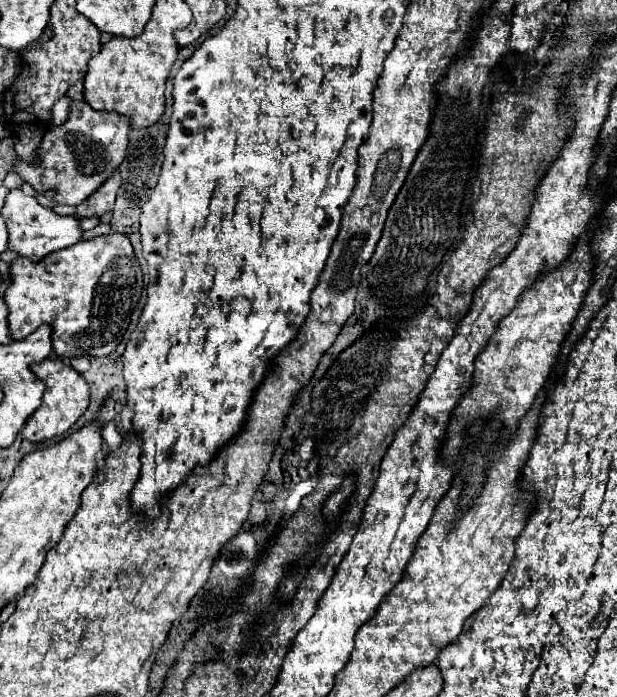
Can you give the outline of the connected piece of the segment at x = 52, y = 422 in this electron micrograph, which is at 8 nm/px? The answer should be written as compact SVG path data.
M49 357L49 359L43 359L41 363L35 363L31 365L31 371L43 379L43 383L47 385L45 389L45 395L43 395L43 403L41 407L31 415L29 423L23 427L23 437L27 441L33 441L33 443L41 443L41 441L47 441L55 435L63 435L67 433L75 423L77 419L85 413L85 409L89 407L89 385L87 381L81 377L81 373L77 373L73 367L65 365L61 359L57 357Z

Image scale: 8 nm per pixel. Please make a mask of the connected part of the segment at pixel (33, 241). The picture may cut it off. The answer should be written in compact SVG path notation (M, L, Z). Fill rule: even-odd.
M13 189L9 191L7 199L5 199L5 207L1 211L1 217L7 223L7 231L9 231L9 249L27 257L29 261L37 263L41 261L45 255L71 247L73 243L77 243L81 239L81 229L79 229L79 219L75 219L73 215L57 215L53 209L43 207L35 197L27 197L21 193L21 189Z

